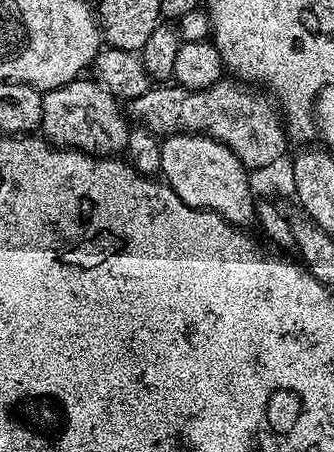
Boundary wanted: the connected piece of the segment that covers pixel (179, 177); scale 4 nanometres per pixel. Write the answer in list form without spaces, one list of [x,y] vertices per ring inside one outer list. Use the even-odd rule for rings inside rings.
[[[169,134],[160,142],[161,168],[159,173],[163,181],[174,192],[178,192],[178,200],[182,204],[190,204],[190,208],[209,210],[218,216],[222,216],[232,226],[237,228],[248,228],[256,221],[255,204],[253,202],[252,182],[250,172],[242,164],[238,156],[226,144],[214,140],[209,134]]]

